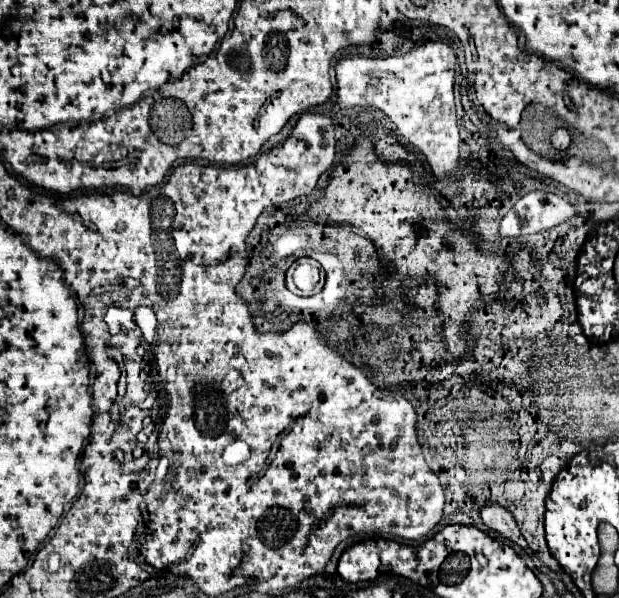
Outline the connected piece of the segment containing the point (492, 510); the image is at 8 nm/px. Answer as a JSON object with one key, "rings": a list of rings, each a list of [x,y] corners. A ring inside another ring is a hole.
{"rings":[[[486,504],[482,510],[482,520],[488,528],[500,532],[504,538],[516,542],[520,538],[520,528],[514,520],[514,516],[500,504]]]}

